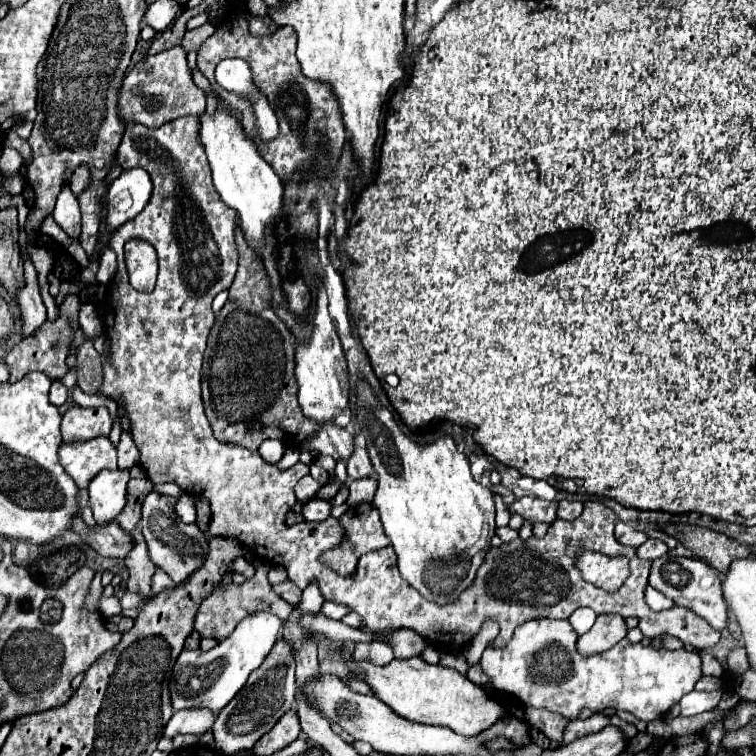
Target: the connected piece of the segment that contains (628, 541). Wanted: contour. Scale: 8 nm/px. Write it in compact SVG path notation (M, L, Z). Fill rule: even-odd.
M618 521L616 523L616 541L628 547L638 547L648 539L648 535L644 531L638 531L634 523L624 523Z

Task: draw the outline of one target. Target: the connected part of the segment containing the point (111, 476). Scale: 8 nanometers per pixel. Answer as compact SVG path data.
M120 469L100 473L98 477L94 477L94 481L90 481L88 495L98 525L112 523L122 513L128 499L128 489L126 489L128 481L130 481L130 471L120 471Z

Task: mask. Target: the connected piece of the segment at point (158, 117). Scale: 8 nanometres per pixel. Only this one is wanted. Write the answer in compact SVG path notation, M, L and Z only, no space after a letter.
M172 47L168 51L148 55L138 61L134 69L126 75L120 93L120 117L124 119L124 123L138 121L146 127L158 127L182 115L200 115L204 109L204 91L194 85L186 61L186 51L182 47Z

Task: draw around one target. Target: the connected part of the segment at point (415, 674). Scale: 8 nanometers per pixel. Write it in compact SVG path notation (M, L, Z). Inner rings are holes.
M420 657L404 661L394 659L386 667L376 667L368 661L354 663L354 659L348 659L346 665L348 669L364 669L364 681L374 689L374 695L382 699L386 705L390 705L390 709L394 709L398 715L416 723L446 725L458 735L476 737L508 715L506 709L500 703L496 703L480 685L474 685L456 669L428 665Z

